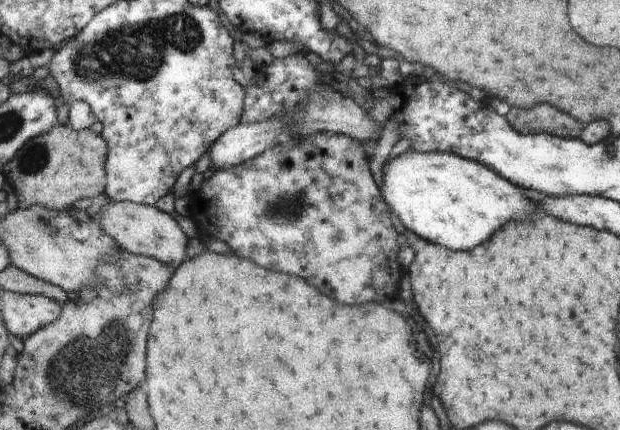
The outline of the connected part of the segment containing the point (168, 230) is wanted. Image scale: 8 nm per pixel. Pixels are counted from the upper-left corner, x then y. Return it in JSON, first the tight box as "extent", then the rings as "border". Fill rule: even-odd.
{"extent":[99,201,189,269],"border":[[[110,201],[99,212],[99,224],[103,232],[111,236],[117,242],[118,248],[125,252],[159,260],[170,264],[174,269],[187,259],[185,251],[189,239],[177,221],[157,207],[133,201]]]}

